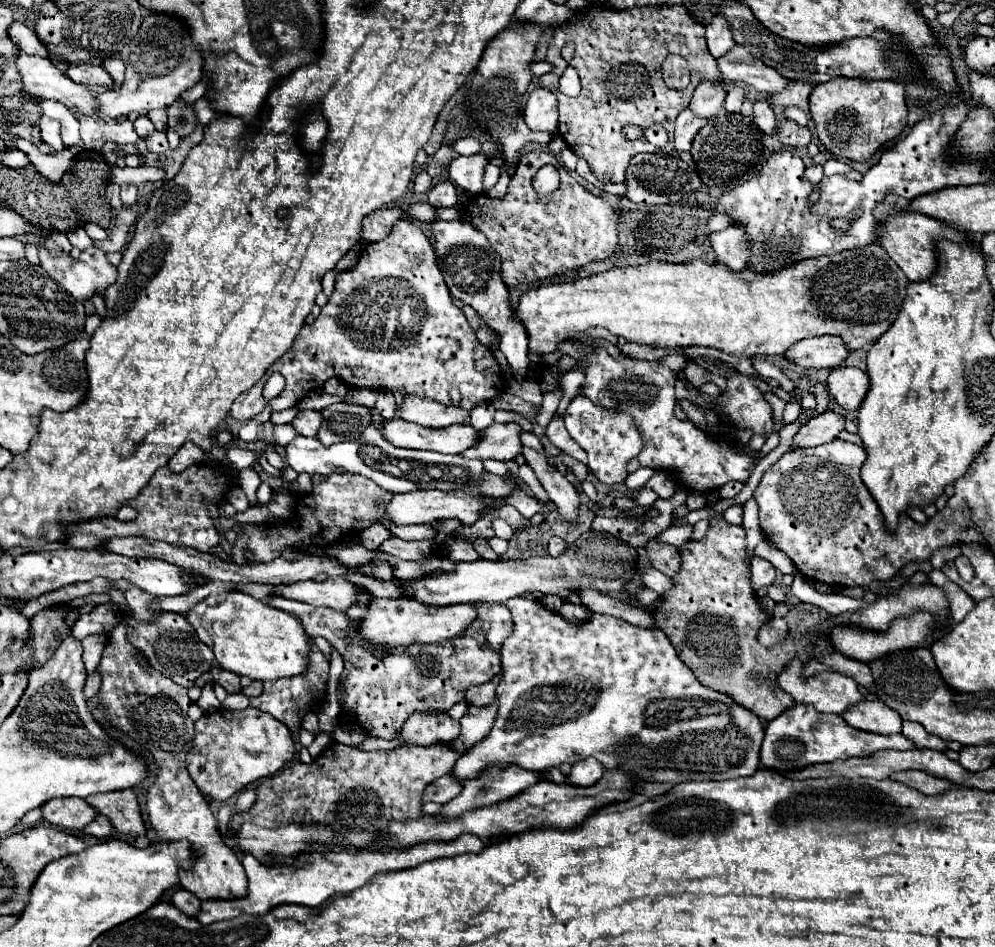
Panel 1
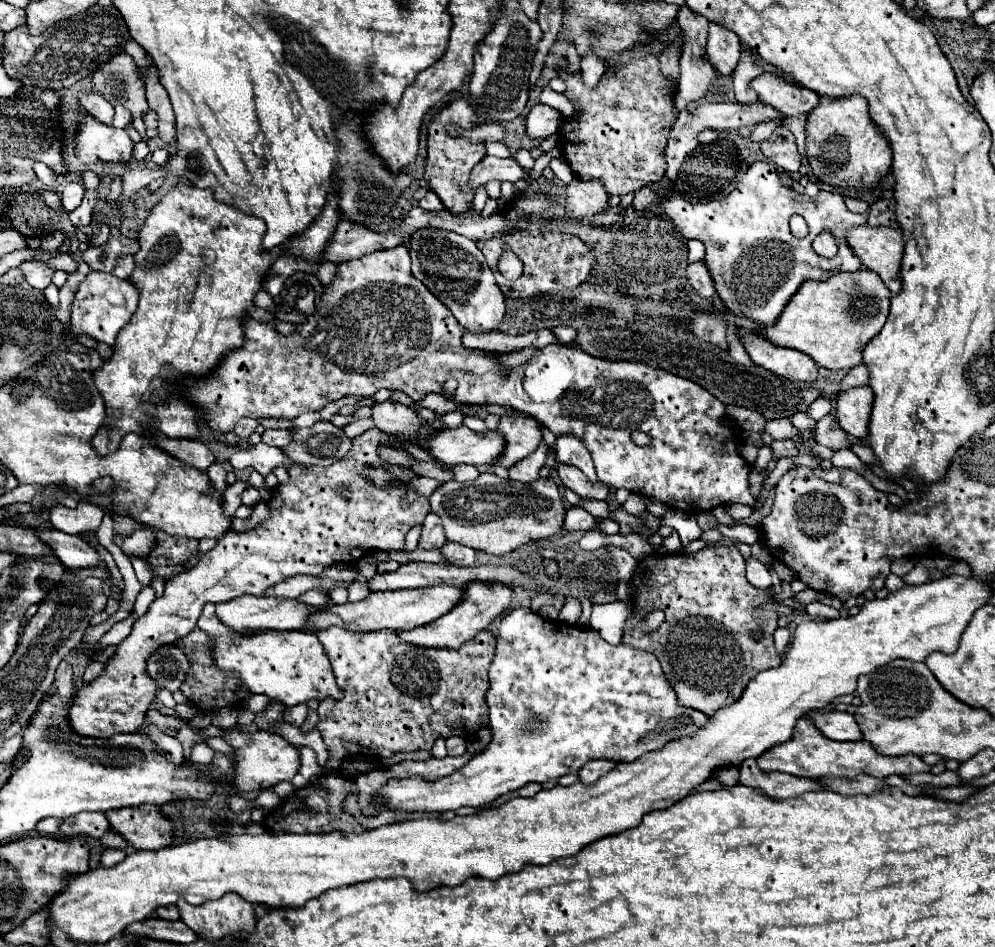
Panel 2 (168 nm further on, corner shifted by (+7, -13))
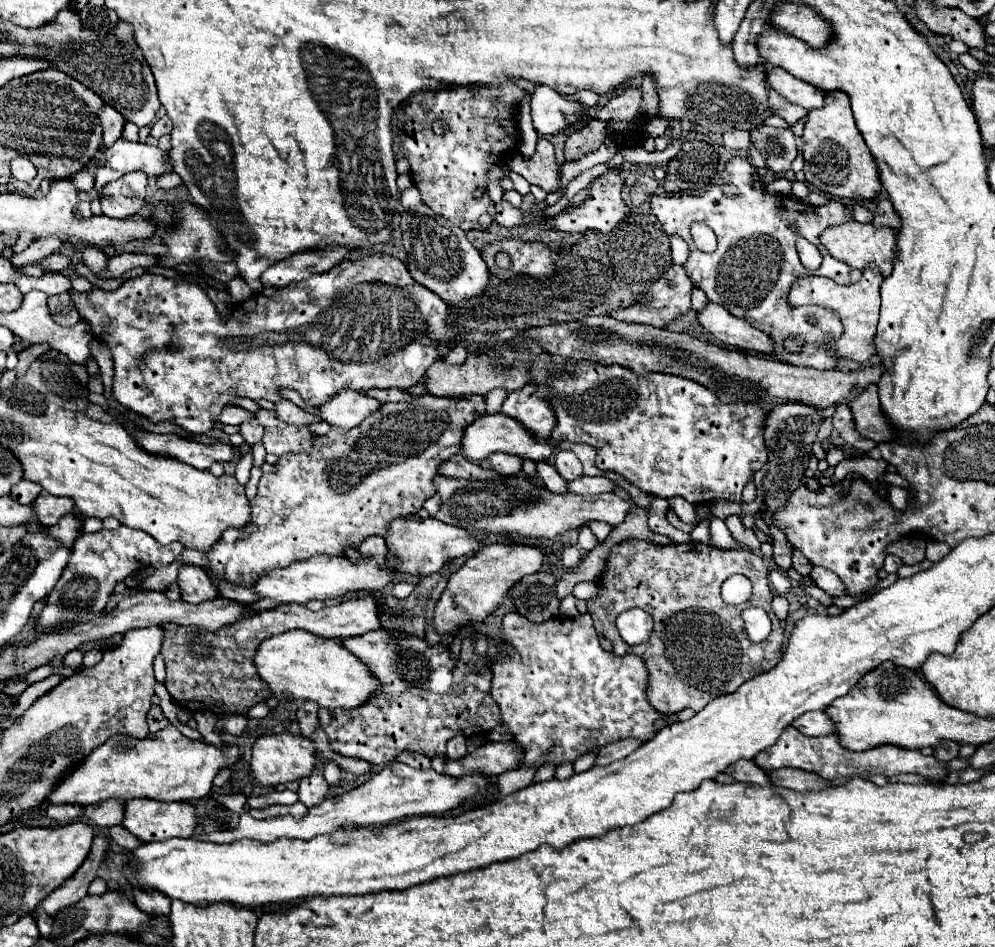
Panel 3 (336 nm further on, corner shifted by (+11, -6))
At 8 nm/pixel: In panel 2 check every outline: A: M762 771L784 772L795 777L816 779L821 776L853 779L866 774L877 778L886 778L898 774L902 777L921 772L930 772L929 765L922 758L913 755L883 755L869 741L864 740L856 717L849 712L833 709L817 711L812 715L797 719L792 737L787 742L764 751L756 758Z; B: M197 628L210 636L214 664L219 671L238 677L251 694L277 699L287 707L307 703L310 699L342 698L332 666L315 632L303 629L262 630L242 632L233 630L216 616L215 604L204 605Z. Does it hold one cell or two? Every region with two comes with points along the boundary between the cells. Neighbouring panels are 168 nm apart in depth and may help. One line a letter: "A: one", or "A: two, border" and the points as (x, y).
A: two, border (812, 718), (813, 724), (831, 739), (842, 741), (863, 740)
B: one

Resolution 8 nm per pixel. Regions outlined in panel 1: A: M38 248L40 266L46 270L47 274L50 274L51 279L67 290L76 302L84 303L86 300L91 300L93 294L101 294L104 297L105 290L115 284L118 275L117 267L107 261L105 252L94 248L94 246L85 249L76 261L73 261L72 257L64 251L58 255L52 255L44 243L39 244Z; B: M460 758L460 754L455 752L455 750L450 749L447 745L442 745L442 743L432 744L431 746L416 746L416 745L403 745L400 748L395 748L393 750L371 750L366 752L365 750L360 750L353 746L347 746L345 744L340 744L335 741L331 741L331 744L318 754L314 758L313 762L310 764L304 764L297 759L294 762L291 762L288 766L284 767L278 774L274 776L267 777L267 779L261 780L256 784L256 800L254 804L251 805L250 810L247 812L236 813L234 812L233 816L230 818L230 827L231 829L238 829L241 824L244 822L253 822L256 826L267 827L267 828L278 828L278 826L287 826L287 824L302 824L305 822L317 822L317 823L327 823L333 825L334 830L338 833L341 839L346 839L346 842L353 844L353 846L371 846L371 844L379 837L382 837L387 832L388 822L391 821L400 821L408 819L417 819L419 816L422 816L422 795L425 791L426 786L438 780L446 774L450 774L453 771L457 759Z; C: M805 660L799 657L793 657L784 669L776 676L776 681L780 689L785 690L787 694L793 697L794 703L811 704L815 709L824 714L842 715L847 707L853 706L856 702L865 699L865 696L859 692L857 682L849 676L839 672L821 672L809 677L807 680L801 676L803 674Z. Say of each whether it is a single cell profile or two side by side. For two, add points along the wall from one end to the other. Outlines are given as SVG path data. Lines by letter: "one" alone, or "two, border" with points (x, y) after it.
A: one
B: one
C: one

